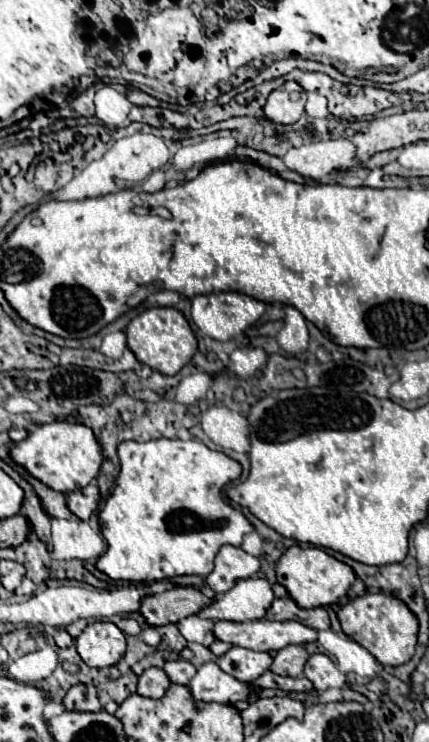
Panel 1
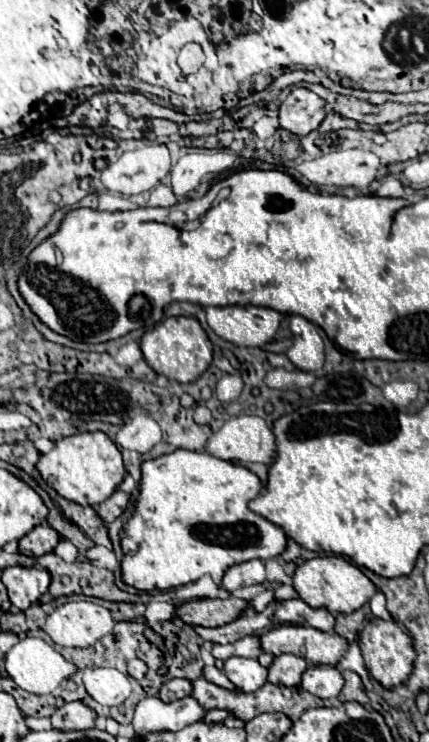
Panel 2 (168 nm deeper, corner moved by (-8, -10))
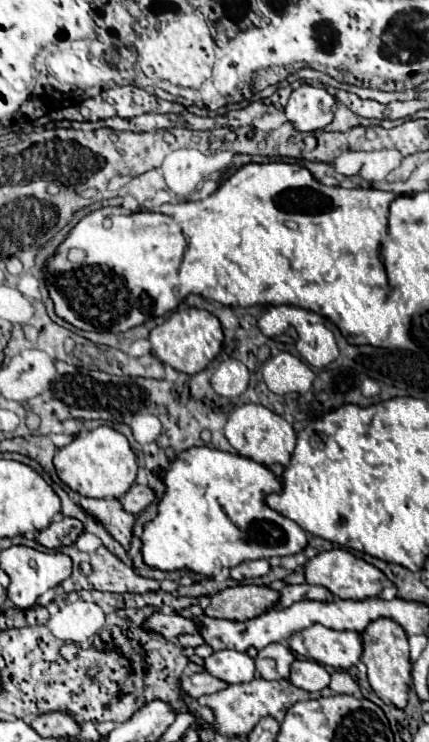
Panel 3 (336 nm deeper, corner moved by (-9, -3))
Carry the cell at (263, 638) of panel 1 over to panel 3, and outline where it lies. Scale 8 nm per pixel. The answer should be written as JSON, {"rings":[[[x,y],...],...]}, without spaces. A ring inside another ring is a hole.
{"rings":[[[319,623],[307,627],[303,633],[289,635],[287,643],[297,655],[333,669],[349,669],[363,653],[361,635],[355,631],[333,631]]]}

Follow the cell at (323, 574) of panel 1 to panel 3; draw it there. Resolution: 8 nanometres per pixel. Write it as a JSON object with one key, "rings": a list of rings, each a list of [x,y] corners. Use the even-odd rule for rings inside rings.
{"rings":[[[331,549],[331,551],[319,553],[313,559],[309,559],[305,565],[305,581],[309,585],[327,587],[339,599],[353,599],[353,601],[377,597],[385,589],[385,575],[377,567],[369,565],[361,557],[355,557],[353,553],[345,549]]]}

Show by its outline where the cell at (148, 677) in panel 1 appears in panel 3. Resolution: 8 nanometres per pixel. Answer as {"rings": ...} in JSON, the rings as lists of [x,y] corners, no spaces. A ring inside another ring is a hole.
{"rings":[[[197,671],[193,675],[187,675],[181,679],[181,691],[193,699],[199,699],[205,693],[215,693],[225,689],[227,683],[209,675],[207,671]]]}

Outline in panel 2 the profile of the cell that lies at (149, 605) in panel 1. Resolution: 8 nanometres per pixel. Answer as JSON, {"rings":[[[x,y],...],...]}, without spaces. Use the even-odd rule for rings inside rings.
{"rings":[[[232,596],[224,600],[194,600],[178,606],[178,618],[190,626],[222,626],[240,618],[248,606],[248,600]]]}

